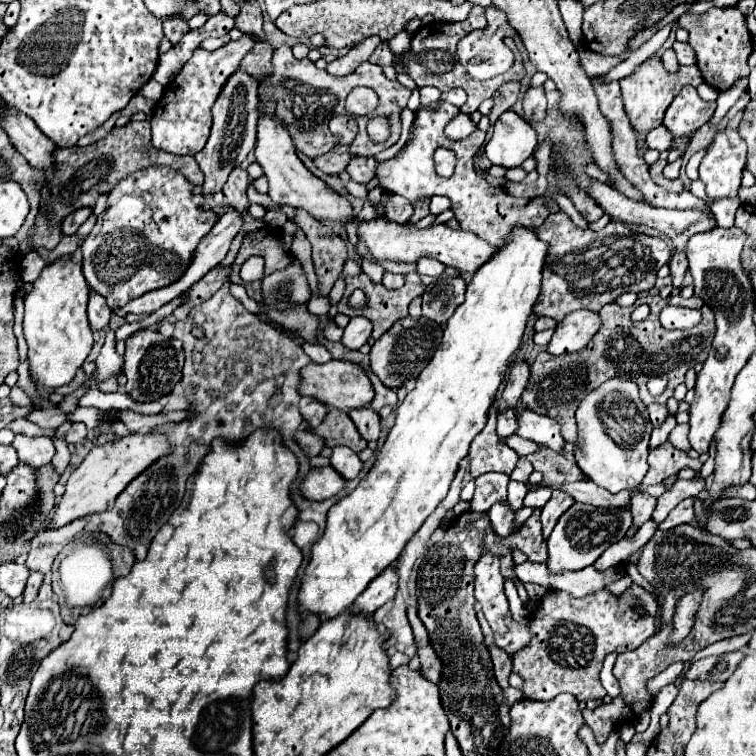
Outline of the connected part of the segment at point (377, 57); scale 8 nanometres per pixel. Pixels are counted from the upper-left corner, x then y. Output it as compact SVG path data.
M381 41L379 43L379 47L375 49L375 53L371 55L371 63L375 63L375 65L381 65L381 67L385 67L385 65L393 65L393 53L391 53L391 49L389 49L389 45L385 43L385 41Z

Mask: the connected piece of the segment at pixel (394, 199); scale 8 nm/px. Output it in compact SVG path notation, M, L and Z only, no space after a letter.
M391 193L387 203L385 203L385 219L391 219L393 223L403 224L409 223L411 215L413 215L413 205L407 199Z

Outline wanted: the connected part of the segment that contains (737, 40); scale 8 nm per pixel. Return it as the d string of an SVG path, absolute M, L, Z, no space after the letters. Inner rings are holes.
M711 7L703 15L689 15L685 13L679 19L679 25L689 31L689 45L693 47L697 55L697 67L703 73L703 79L719 89L725 91L729 89L737 79L749 75L749 65L747 57L753 51L751 35L745 27L745 17L737 7L721 9L721 7Z

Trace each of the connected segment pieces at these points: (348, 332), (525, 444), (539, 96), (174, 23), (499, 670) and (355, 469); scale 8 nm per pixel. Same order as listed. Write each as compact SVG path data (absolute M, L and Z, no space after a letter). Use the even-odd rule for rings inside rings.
M353 317L345 327L341 343L347 349L359 349L367 343L369 337L371 337L371 321L365 317Z
M511 435L511 437L503 439L503 443L505 443L507 447L511 447L519 457L525 457L525 455L531 455L531 453L539 451L539 445L535 445L535 443L531 443L531 441L525 441L525 439L517 437L517 435Z
M531 87L525 97L523 97L523 111L529 119L533 121L543 121L545 119L545 107L547 107L547 99L545 99L545 91L543 87Z
M167 19L167 21L163 21L163 29L165 29L165 37L171 41L171 45L177 45L179 39L189 31L189 25L183 19Z
M489 647L491 651L491 659L493 659L493 665L495 665L495 679L497 683L501 685L501 689L507 689L509 687L509 673L511 673L511 657L499 649L499 647Z
M335 447L329 457L329 465L335 467L335 471L339 471L339 475L343 475L343 479L347 481L355 479L363 467L363 463L359 461L359 455L349 447Z

